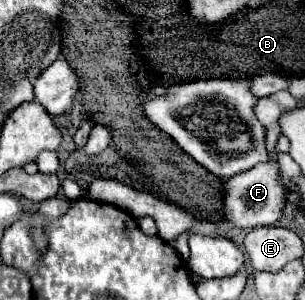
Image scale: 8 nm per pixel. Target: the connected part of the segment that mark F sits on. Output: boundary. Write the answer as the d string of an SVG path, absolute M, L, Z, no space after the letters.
M272 161L256 165L246 173L238 173L224 181L224 217L232 221L236 227L256 229L260 225L274 225L276 219L282 217L286 205L286 189L278 173L278 165Z

